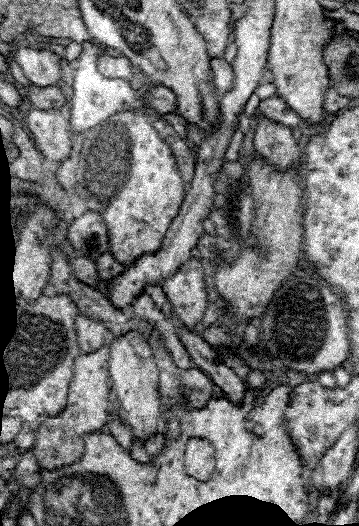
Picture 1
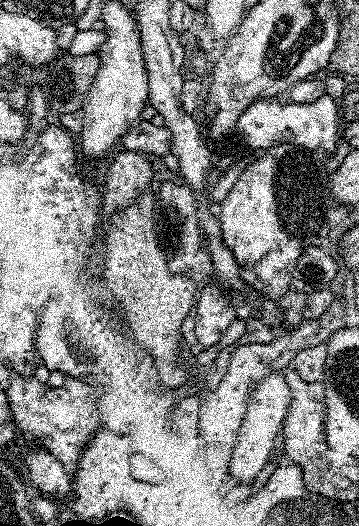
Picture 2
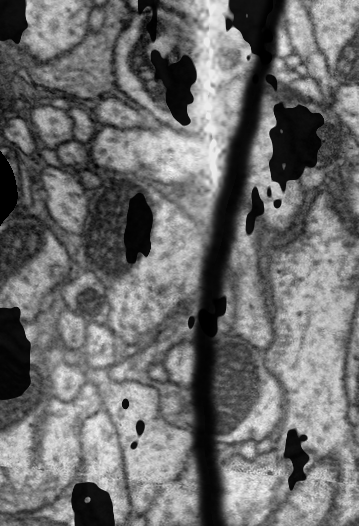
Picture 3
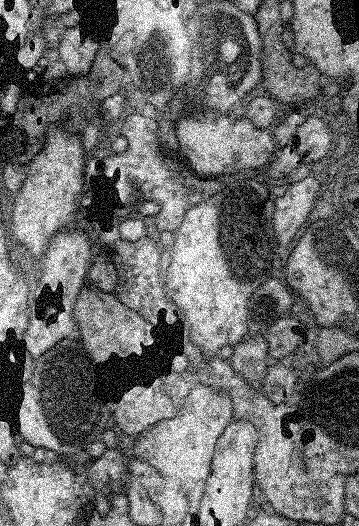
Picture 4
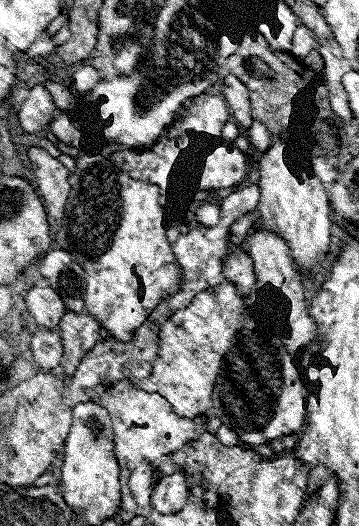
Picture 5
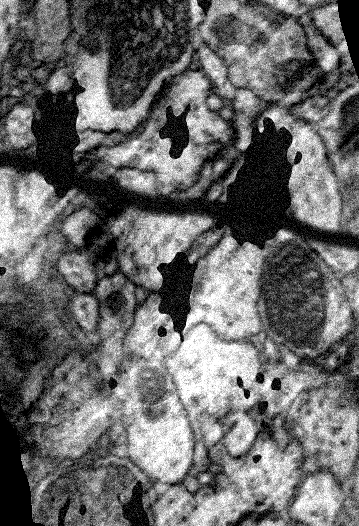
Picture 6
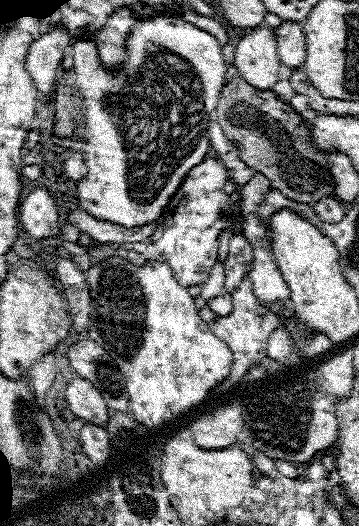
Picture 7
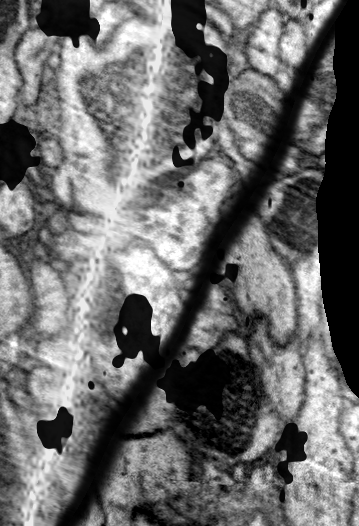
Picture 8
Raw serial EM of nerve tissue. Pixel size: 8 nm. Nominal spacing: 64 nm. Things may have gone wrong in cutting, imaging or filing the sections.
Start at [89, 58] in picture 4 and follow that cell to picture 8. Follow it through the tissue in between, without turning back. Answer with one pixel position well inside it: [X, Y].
[262, 50]

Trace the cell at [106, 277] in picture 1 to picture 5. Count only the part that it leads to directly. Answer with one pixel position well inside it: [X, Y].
[79, 334]

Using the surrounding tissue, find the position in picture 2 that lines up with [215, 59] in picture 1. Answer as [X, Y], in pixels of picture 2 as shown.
[201, 83]

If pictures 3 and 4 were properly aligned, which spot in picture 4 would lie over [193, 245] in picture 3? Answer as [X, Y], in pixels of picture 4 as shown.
[185, 238]

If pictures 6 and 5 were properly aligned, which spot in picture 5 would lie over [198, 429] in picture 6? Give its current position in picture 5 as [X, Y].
[134, 486]

